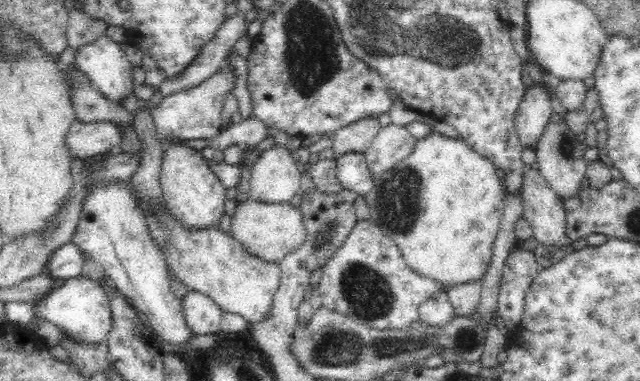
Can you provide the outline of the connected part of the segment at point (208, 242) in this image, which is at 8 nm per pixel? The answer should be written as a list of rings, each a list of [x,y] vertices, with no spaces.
[[[138,196],[137,206],[145,216],[151,239],[162,251],[167,268],[177,280],[190,290],[207,294],[221,311],[243,316],[249,328],[264,320],[273,294],[279,289],[278,262],[269,263],[251,255],[230,233],[219,228],[185,229],[166,207],[156,209],[141,196]]]

